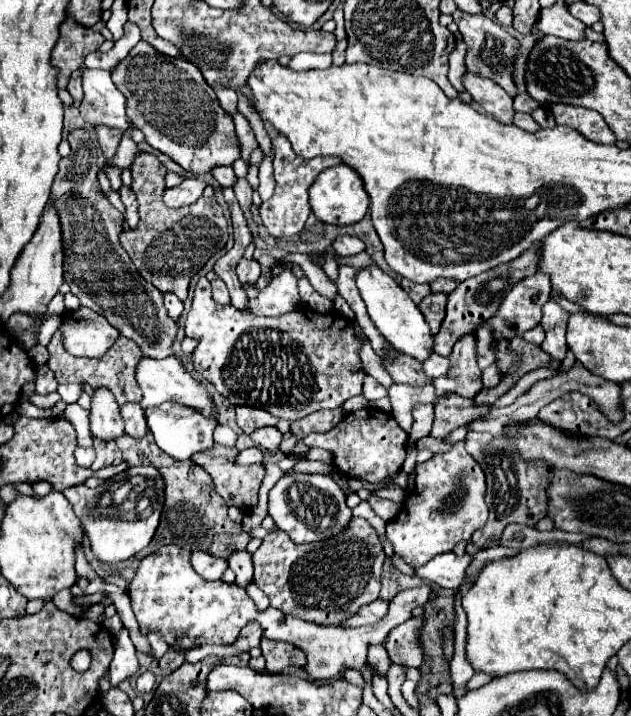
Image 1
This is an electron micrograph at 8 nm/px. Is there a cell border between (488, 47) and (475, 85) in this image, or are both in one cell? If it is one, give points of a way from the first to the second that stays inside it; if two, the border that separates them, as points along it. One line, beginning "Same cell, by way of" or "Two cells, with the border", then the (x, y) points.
Two cells, with the border (467, 72), (480, 74), (482, 77), (488, 78), (513, 98)

